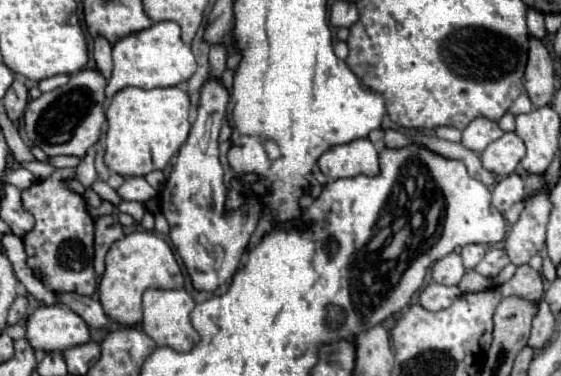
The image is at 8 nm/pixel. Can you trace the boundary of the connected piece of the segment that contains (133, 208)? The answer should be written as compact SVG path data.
M121 200L121 202L117 204L117 210L129 214L129 216L135 220L135 224L139 224L141 218L143 218L143 214L145 214L145 208L143 208L141 202L127 202L127 200Z

